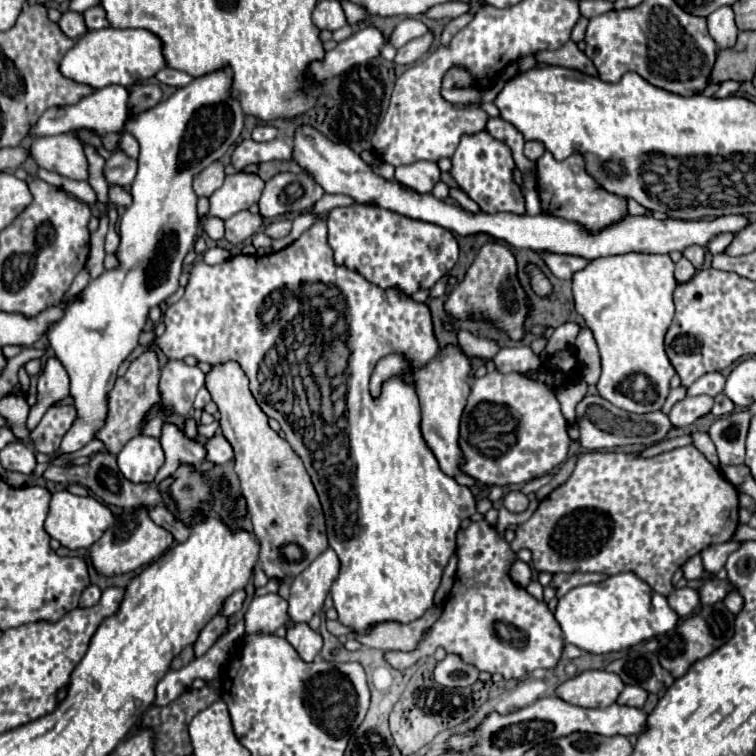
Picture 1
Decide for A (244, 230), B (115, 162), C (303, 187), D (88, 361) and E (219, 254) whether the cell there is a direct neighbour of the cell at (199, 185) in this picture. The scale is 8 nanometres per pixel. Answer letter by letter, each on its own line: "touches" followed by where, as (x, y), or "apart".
A: apart
B: apart
C: apart
D: touches (198, 174)
E: apart

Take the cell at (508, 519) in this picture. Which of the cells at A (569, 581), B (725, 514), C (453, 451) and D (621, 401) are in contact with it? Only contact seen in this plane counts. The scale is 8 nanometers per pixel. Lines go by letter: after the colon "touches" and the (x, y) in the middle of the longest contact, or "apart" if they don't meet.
A: apart
B: touches (532, 514)
C: apart
D: apart

